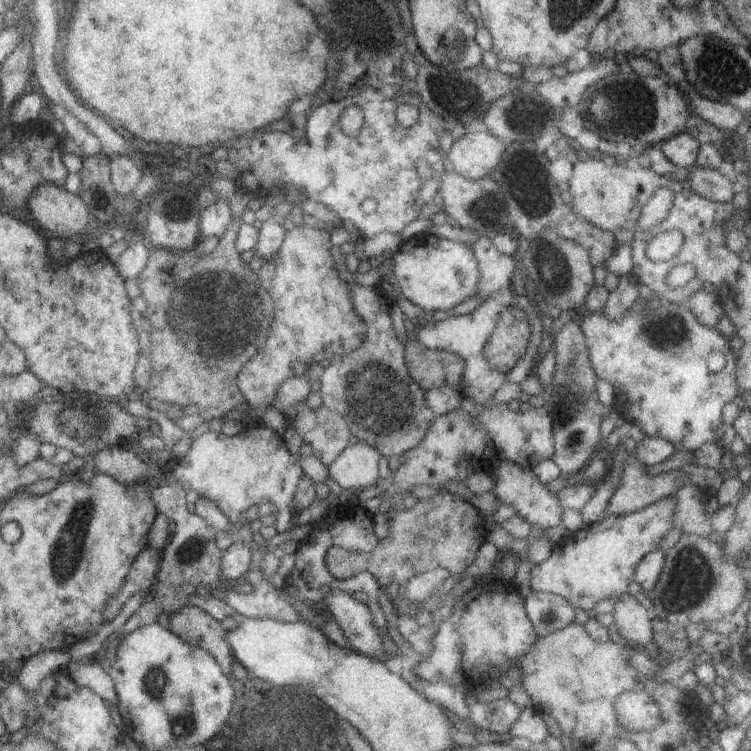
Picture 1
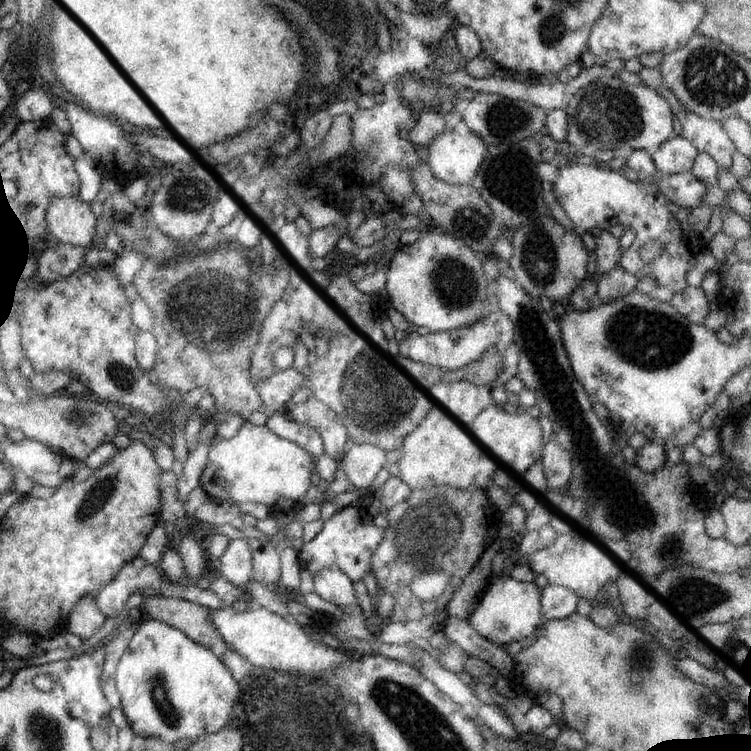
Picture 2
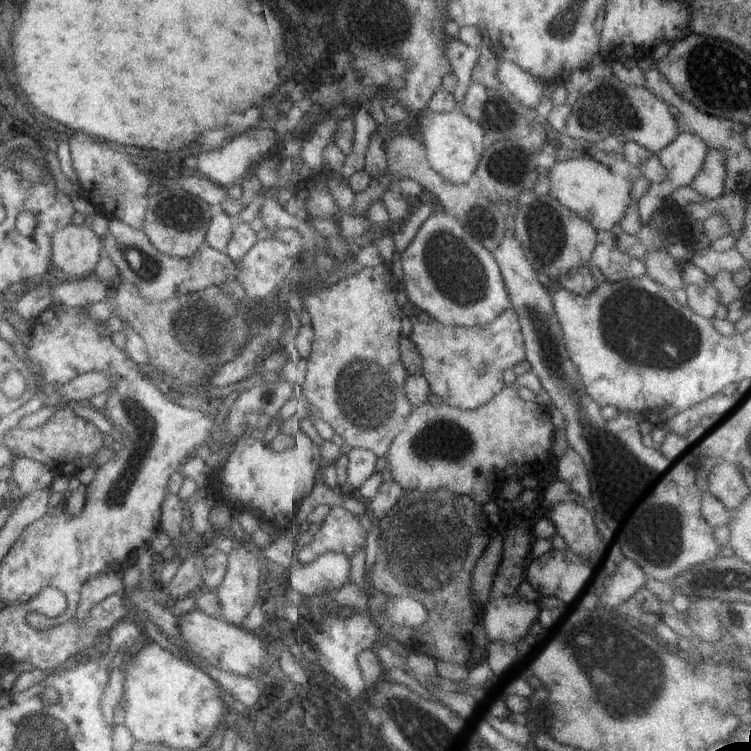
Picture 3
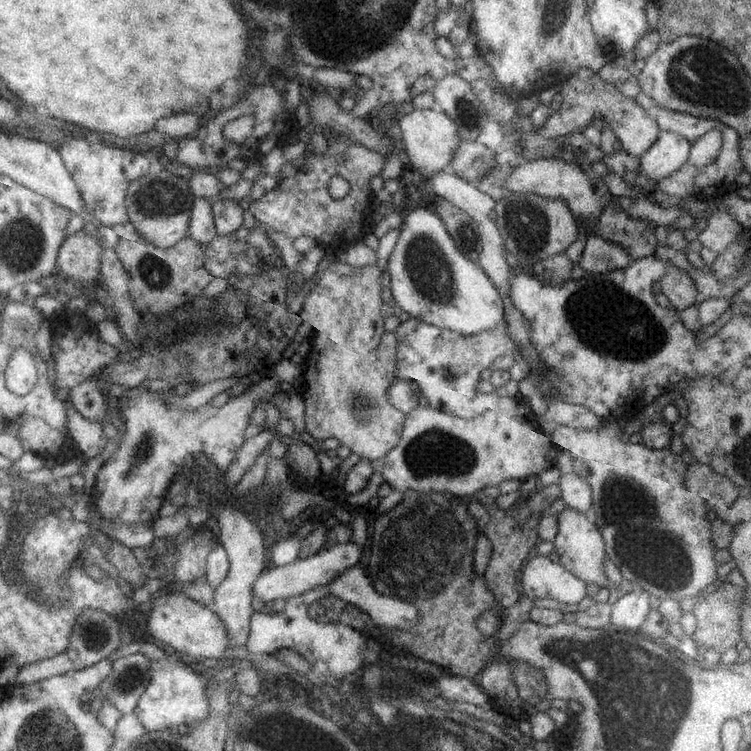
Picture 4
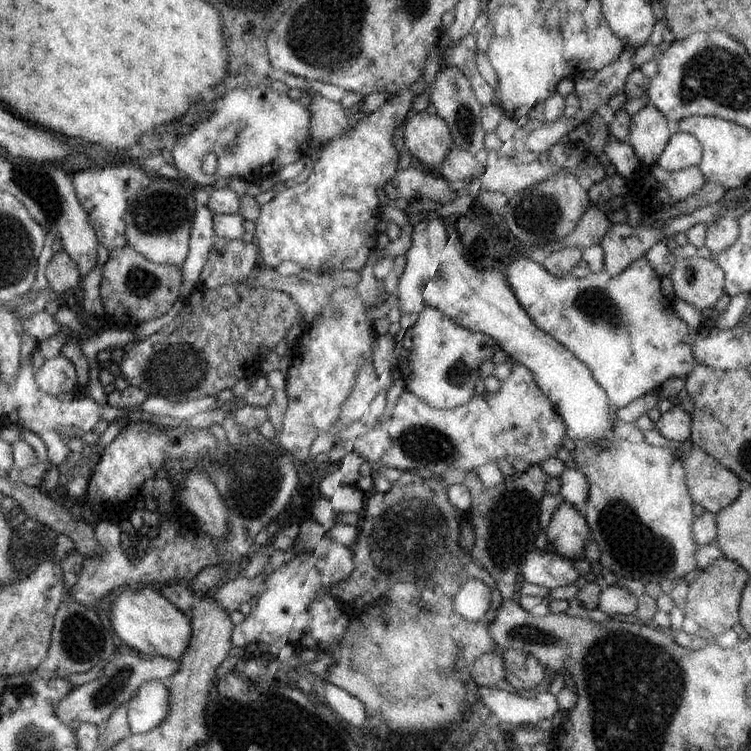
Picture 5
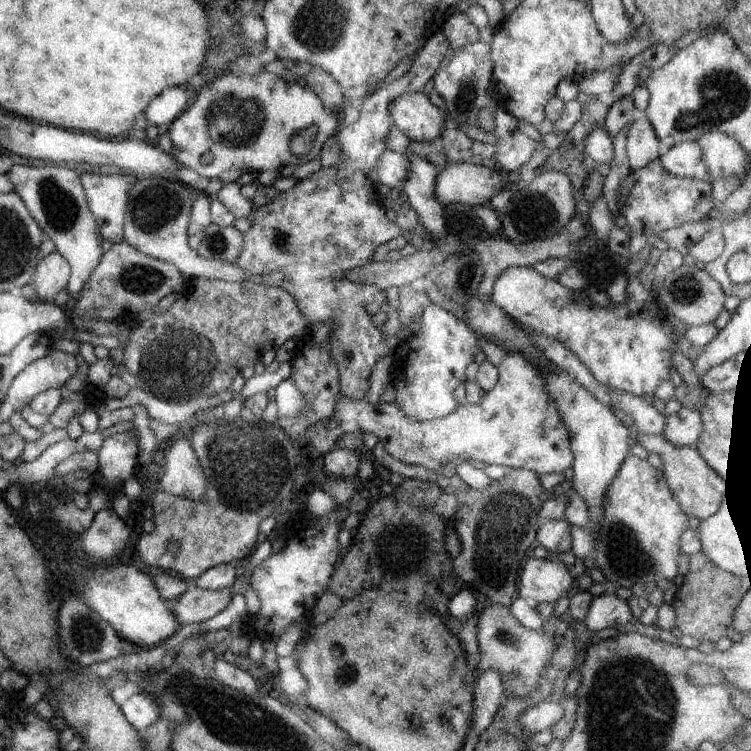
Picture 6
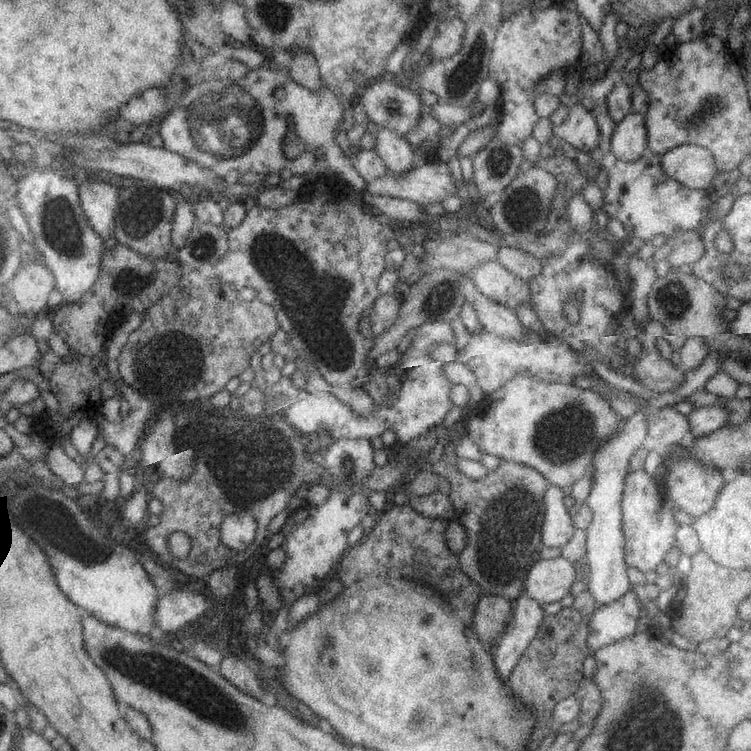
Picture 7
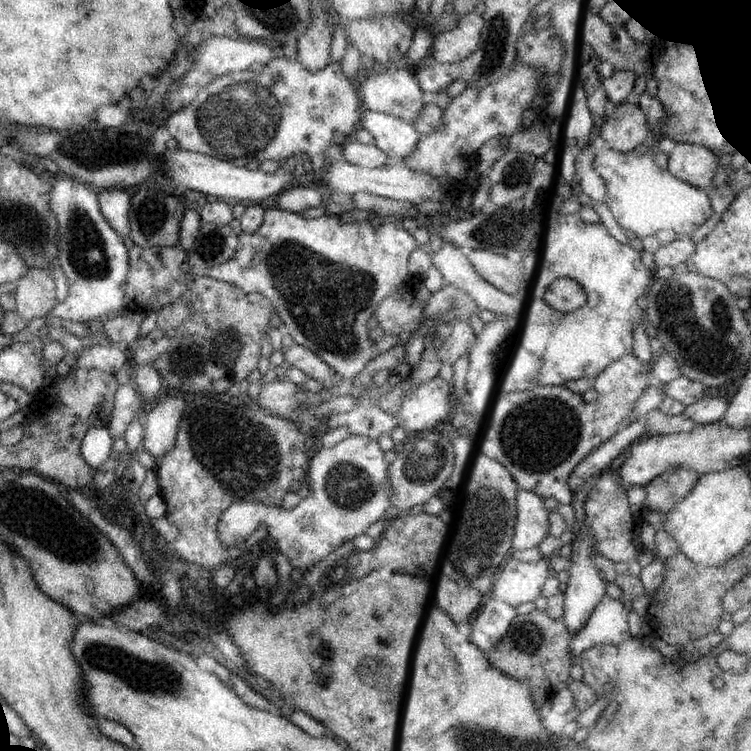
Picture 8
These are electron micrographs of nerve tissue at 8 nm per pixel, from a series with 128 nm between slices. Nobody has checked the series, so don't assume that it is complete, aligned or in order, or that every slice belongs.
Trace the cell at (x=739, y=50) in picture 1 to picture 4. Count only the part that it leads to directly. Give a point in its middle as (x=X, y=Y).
(x=693, y=76)

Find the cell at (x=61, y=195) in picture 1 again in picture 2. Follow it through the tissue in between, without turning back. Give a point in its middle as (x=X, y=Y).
(x=67, y=222)

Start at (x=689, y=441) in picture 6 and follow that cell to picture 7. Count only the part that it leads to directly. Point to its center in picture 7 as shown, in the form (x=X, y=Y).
(x=703, y=421)

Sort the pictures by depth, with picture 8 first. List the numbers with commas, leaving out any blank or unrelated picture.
8, 7, 6, 5, 4, 3, 2, 1

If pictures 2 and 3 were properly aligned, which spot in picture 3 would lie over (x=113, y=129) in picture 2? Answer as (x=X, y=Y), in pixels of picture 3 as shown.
(x=107, y=146)

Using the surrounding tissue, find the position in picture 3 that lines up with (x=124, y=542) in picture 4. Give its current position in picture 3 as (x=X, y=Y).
(x=120, y=549)

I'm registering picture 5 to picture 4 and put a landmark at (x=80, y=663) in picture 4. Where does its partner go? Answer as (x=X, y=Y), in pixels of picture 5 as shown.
(x=67, y=667)

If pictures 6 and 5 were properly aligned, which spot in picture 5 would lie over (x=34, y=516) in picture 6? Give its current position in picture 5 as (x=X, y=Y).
(x=30, y=524)

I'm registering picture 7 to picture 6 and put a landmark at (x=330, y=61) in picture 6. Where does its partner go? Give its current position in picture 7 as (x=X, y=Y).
(x=321, y=63)

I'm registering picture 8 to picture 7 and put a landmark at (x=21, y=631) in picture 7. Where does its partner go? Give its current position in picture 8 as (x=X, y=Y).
(x=14, y=634)

